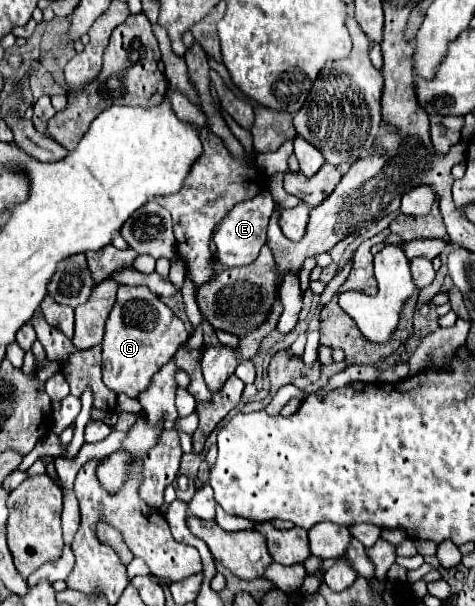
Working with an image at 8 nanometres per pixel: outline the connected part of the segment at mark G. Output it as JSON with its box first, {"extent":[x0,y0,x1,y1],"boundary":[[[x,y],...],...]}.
{"extent":[103,286,189,398],"boundary":[[[119,286],[103,338],[103,382],[117,394],[137,398],[149,380],[189,338],[183,322],[147,286]]]}

